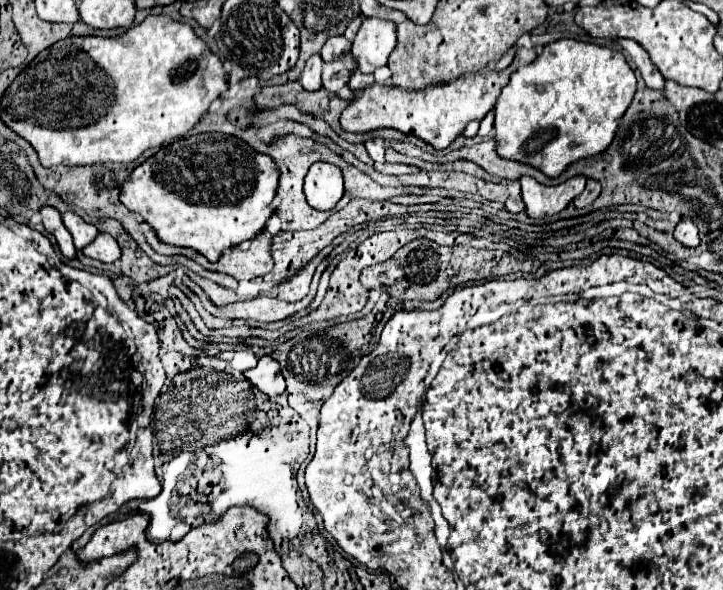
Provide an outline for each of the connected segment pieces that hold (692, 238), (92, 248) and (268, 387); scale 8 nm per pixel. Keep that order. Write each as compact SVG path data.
M681 218L681 222L675 226L675 240L679 240L683 246L699 246L699 234L697 234L697 226L687 220L687 218Z
M101 232L89 246L85 246L83 254L87 258L95 258L95 260L101 260L105 264L111 264L111 262L121 258L121 250L119 250L115 238L105 234L105 232Z
M263 356L255 368L245 370L243 374L257 390L267 396L279 396L285 392L285 378L281 376L279 364L271 356Z

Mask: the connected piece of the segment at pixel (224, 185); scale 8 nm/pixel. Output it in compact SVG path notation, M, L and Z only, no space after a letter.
M199 134L163 146L159 152L139 164L121 186L119 200L131 212L141 214L161 242L193 248L209 262L217 262L225 248L237 246L243 240L251 240L263 230L265 222L273 214L269 204L275 198L277 180L279 170L275 162L269 156L255 152L243 140L223 134Z

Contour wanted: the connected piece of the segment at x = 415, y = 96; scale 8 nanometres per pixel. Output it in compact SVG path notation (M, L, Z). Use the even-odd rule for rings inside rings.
M517 48L513 64L505 70L497 72L487 66L479 72L469 72L451 82L431 84L421 90L401 90L397 86L385 86L375 82L359 90L357 98L351 100L351 104L343 110L341 128L345 132L371 132L379 128L393 128L403 134L413 134L421 138L435 150L445 150L471 120L481 122L487 116L487 112L493 108L493 102L497 100L497 92L501 92L501 88L509 82L509 76L517 68L531 64L535 56L535 50Z

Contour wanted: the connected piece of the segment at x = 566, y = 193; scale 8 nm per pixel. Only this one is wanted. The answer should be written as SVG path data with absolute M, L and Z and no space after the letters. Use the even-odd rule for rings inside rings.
M523 176L521 180L525 212L529 218L545 218L565 210L583 190L587 178L575 176L559 186L543 186L537 180Z

